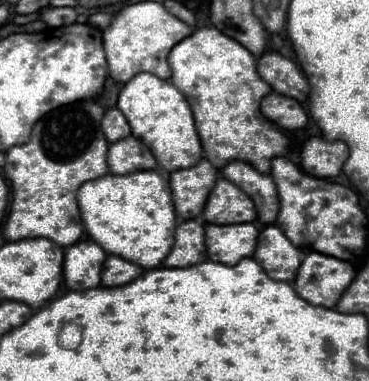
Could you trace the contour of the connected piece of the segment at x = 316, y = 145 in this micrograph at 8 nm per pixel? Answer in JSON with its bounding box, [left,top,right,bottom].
[301,137,349,179]

